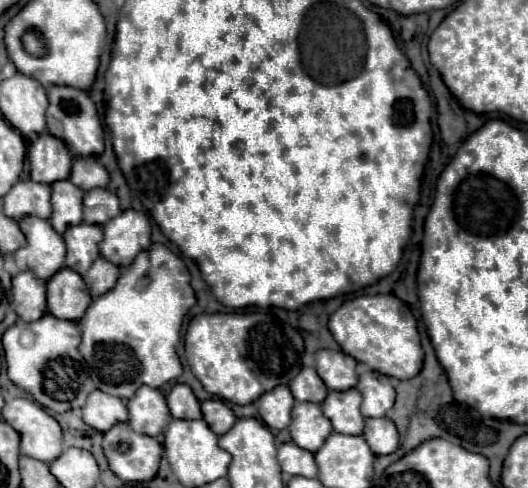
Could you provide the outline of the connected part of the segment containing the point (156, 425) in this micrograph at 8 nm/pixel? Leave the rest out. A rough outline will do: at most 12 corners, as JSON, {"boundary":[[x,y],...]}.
{"boundary":[[140,387],[130,427],[152,437],[172,419],[162,391]]}

